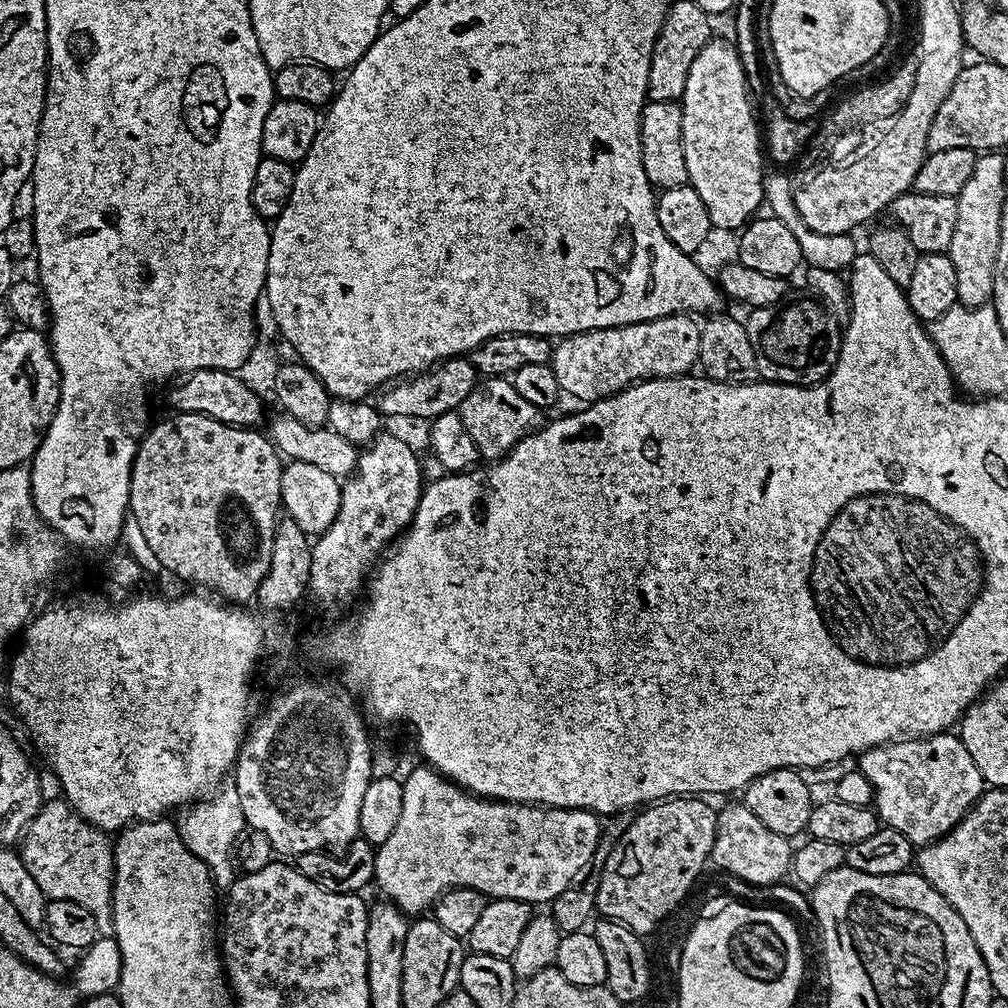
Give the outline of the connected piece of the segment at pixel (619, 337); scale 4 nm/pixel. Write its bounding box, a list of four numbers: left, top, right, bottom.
[551,314,701,402]

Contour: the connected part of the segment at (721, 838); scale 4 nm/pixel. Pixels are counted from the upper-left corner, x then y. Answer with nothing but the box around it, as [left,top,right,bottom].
[711,802,794,885]

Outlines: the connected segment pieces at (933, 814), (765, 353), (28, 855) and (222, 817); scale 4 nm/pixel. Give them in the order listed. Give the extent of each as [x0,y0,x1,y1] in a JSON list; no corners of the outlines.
[[867,734,986,846],[746,294,841,384],[18,798,116,937],[178,786,246,890]]

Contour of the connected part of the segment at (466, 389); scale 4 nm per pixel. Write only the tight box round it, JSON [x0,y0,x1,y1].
[378,359,478,422]

